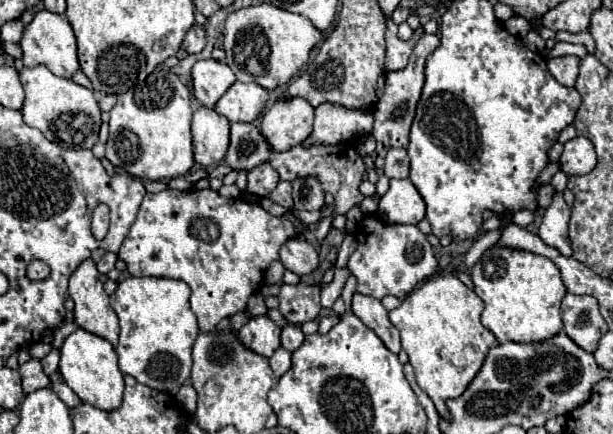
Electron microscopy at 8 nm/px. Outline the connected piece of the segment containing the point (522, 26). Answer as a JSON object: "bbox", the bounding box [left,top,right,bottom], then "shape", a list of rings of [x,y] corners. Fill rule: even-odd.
{"bbox":[503,16,531,38],"shape":[[[519,16],[509,18],[503,26],[507,28],[507,32],[511,32],[513,36],[519,36],[519,38],[525,38],[527,32],[531,30],[531,24],[529,24],[525,18],[519,18]]]}

